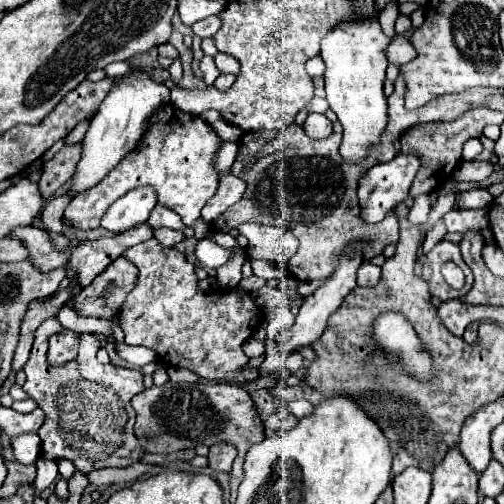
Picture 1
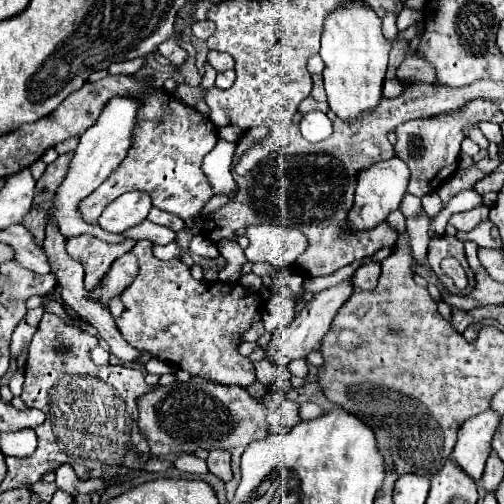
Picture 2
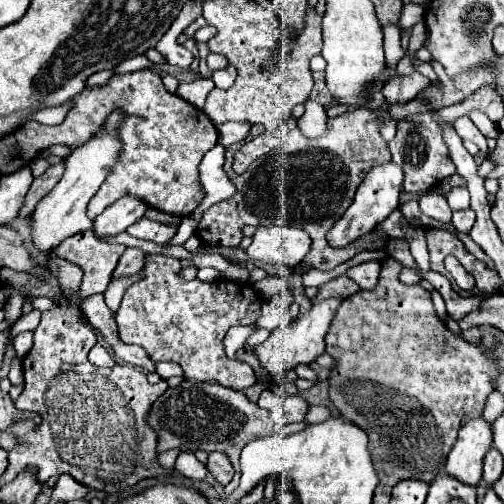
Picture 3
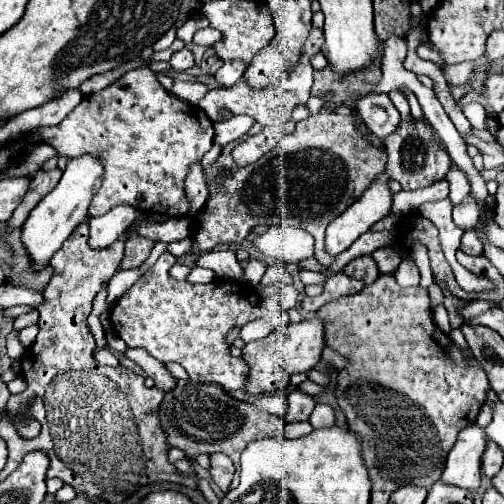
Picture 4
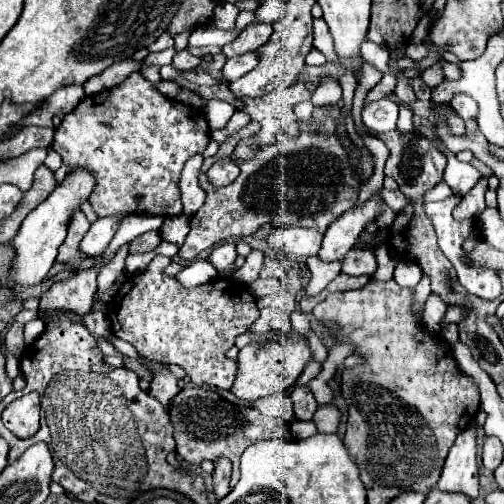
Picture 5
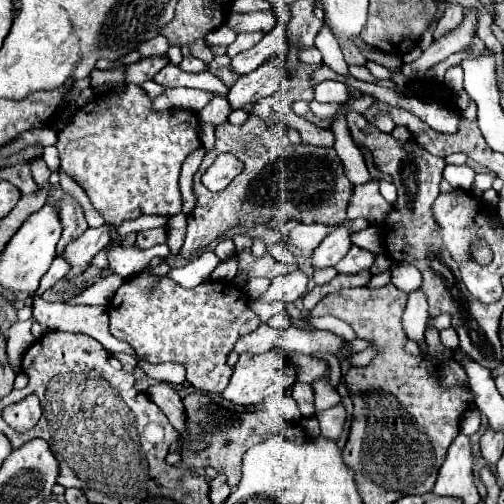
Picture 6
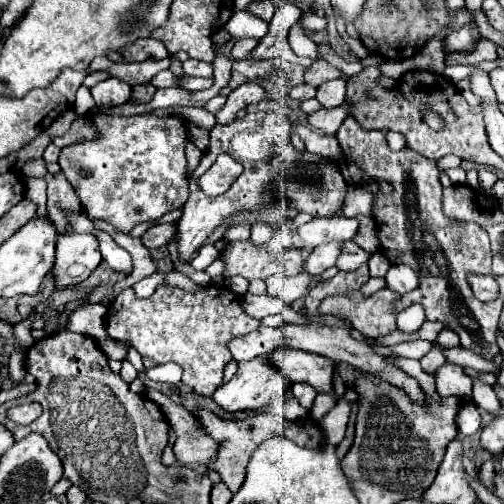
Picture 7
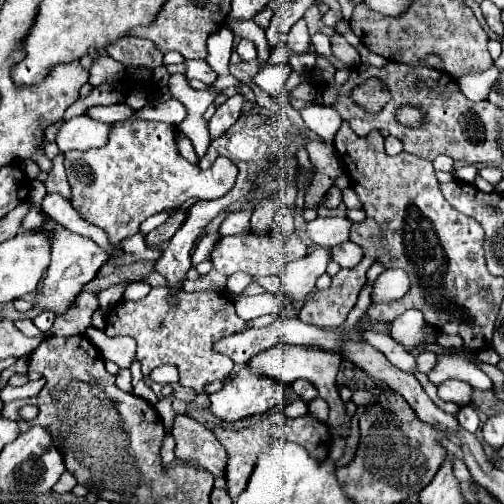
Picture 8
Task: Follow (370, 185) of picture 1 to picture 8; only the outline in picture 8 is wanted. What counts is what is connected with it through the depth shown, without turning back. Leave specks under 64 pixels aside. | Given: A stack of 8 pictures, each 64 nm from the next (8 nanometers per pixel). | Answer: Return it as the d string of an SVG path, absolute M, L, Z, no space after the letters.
M314 250L306 254L302 260L294 260L286 264L280 280L282 292L288 300L304 300L314 292L316 280L326 272L326 264L330 260L330 250Z

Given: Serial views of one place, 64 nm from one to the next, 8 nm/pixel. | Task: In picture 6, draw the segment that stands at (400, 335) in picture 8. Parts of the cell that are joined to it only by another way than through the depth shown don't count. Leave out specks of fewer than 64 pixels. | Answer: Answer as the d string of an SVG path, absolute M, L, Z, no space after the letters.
M420 290L412 292L402 314L402 326L408 332L410 340L424 340L424 330L428 322L428 304Z

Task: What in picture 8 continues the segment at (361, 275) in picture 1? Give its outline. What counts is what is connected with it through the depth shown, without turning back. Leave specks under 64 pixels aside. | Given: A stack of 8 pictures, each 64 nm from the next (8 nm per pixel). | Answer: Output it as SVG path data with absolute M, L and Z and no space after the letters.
M344 242L344 244L338 244L336 248L330 250L332 254L332 260L338 262L342 268L352 268L360 262L360 256L362 256L362 248L356 246L354 242Z

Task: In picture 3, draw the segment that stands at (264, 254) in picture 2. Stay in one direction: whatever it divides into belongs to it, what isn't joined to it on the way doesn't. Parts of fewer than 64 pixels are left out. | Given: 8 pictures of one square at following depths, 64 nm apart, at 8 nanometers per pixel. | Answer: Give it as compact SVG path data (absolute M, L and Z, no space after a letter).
M262 226L252 236L252 244L246 254L260 262L272 262L280 266L296 266L310 252L310 236L292 226Z

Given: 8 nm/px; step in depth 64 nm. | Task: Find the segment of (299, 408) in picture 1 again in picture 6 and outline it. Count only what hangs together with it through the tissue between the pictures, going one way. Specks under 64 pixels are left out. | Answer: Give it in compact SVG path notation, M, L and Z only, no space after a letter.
M342 404L318 412L316 418L320 422L320 436L324 436L328 440L338 440L340 438L346 421L346 410L344 410Z

